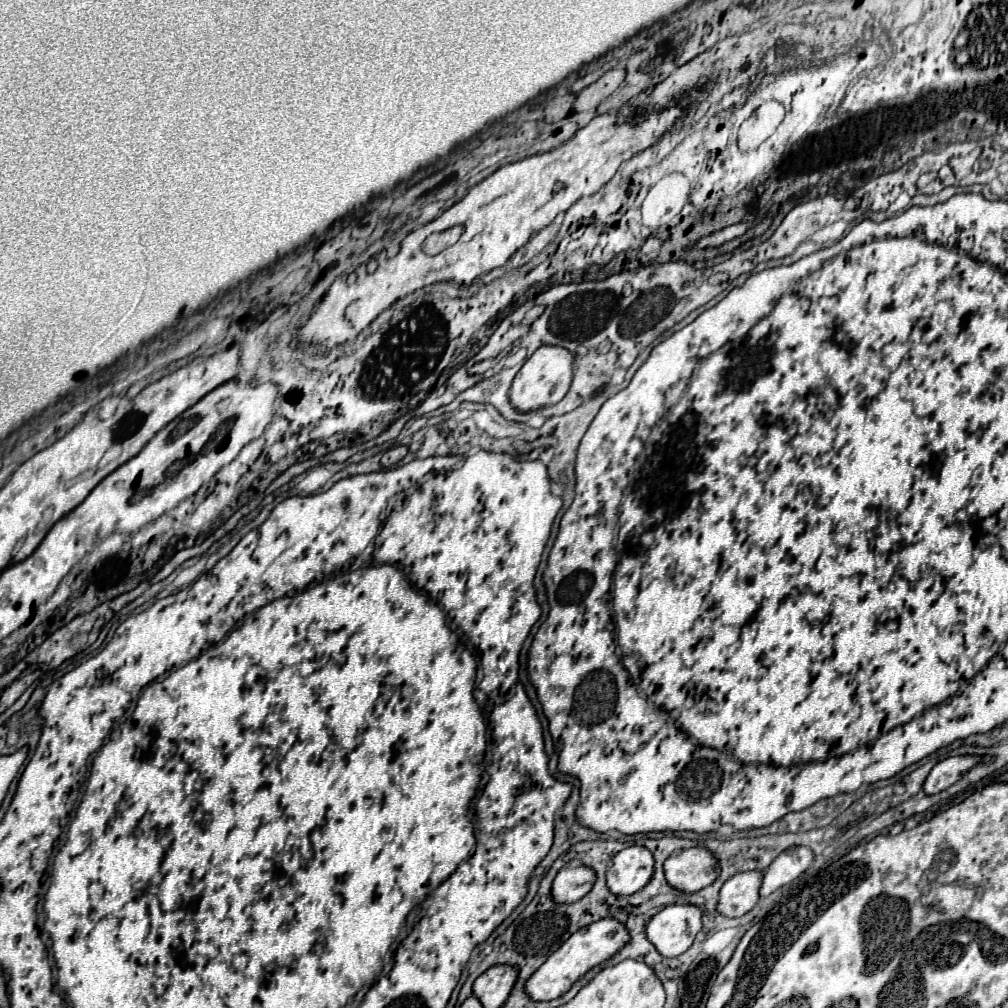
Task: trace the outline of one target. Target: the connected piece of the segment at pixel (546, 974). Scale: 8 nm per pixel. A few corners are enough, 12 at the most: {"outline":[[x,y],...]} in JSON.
{"outline":[[604,918],[572,934],[528,978],[530,1000],[554,1000],[628,942]]}

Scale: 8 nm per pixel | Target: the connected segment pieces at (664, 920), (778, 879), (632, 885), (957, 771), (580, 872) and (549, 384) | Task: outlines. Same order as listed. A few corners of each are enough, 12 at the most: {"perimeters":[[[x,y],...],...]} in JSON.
{"perimeters":[[[672,904],[646,922],[662,956],[680,956],[702,930],[694,904]],[[810,848],[784,850],[766,870],[760,898],[796,880],[814,860]],[[618,852],[606,872],[612,894],[638,892],[652,878],[652,852]],[[954,756],[938,762],[922,792],[938,794],[992,756]],[[588,866],[562,868],[552,898],[576,902],[592,890],[596,874]],[[538,348],[516,374],[518,412],[558,404],[572,382],[566,348]]]}

